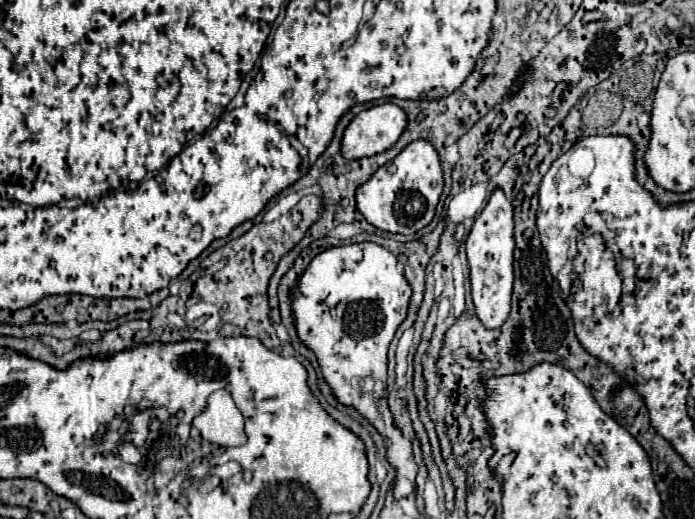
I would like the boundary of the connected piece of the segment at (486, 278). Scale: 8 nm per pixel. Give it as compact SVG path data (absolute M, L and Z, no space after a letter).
M496 189L482 213L476 217L466 239L466 253L471 283L471 296L478 319L488 327L500 327L511 310L512 283L514 283L514 219L512 203Z

